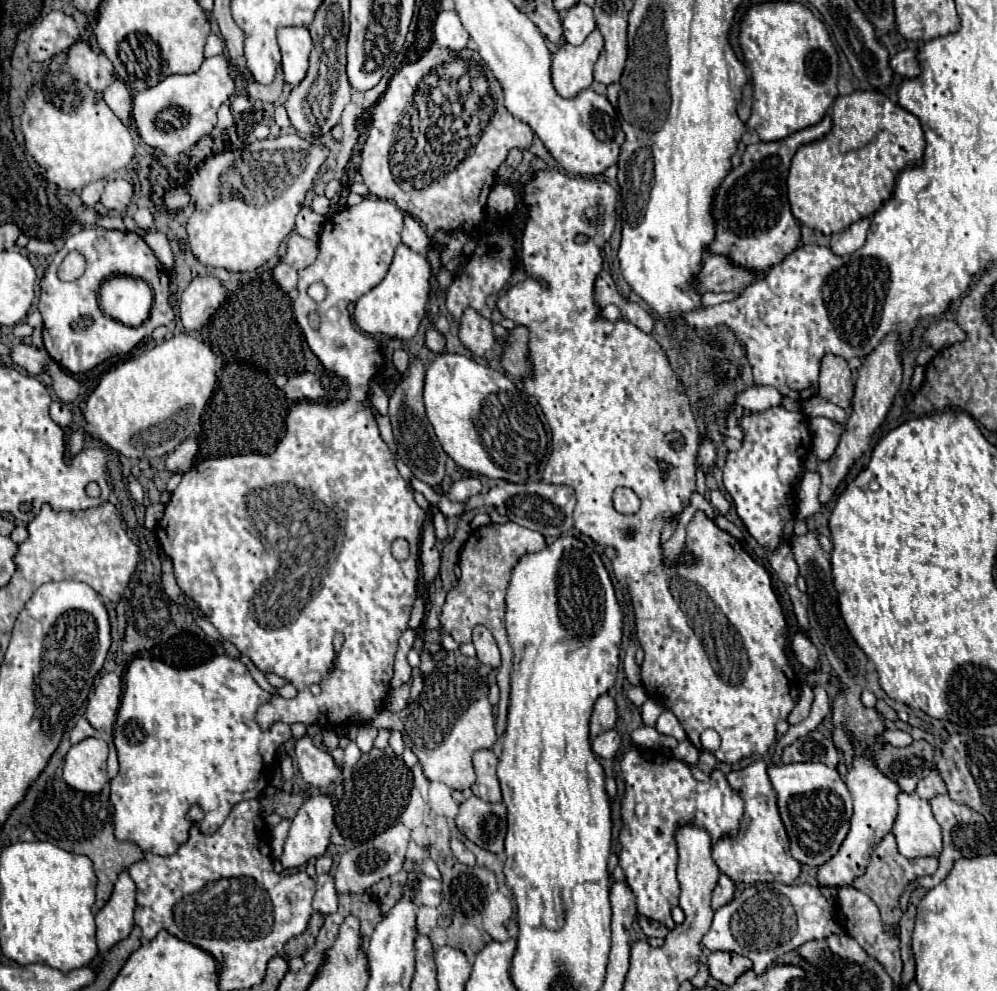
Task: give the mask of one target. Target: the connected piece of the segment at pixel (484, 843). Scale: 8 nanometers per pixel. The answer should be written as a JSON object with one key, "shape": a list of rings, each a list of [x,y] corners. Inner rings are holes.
{"shape":[[[472,795],[460,805],[456,825],[478,847],[484,847],[492,853],[504,851],[504,835],[506,835],[504,803],[488,803]]]}

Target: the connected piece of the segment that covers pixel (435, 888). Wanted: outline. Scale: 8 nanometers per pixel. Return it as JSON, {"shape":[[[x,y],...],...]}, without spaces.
{"shape":[[[420,877],[416,885],[416,903],[418,905],[428,905],[428,907],[438,907],[442,901],[442,883],[430,877]]]}

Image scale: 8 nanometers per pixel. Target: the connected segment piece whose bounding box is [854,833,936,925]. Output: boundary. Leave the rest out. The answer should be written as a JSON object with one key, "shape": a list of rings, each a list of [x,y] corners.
{"shape":[[[888,833],[880,845],[872,851],[872,859],[870,859],[870,865],[866,869],[866,873],[862,877],[858,877],[854,881],[854,887],[866,895],[870,895],[870,899],[876,903],[876,907],[880,909],[880,915],[884,919],[886,925],[892,925],[892,923],[898,923],[900,917],[902,917],[902,909],[900,909],[900,897],[906,889],[906,885],[914,879],[918,879],[920,875],[930,875],[934,873],[936,867],[932,865],[926,865],[924,867],[924,873],[918,871],[918,865],[912,861],[912,859],[906,859],[904,855],[898,853],[896,849],[896,841],[894,841],[894,835]]]}

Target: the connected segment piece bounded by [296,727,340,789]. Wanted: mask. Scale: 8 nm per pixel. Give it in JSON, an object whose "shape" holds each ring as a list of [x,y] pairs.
{"shape":[[[310,727],[308,733],[298,739],[298,743],[296,743],[296,759],[298,759],[302,779],[308,785],[326,789],[338,779],[340,767],[336,765],[336,761],[332,759],[332,755],[328,751],[318,749],[318,747],[312,745],[312,739],[310,739],[312,733],[320,733],[320,729]]]}

